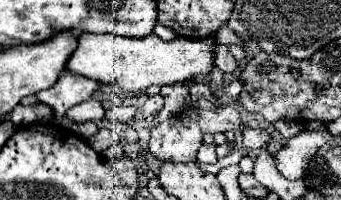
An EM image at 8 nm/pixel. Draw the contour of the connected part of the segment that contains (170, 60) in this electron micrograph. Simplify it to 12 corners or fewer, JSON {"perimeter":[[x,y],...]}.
{"perimeter":[[79,34],[67,70],[137,92],[209,76],[215,36]]}

